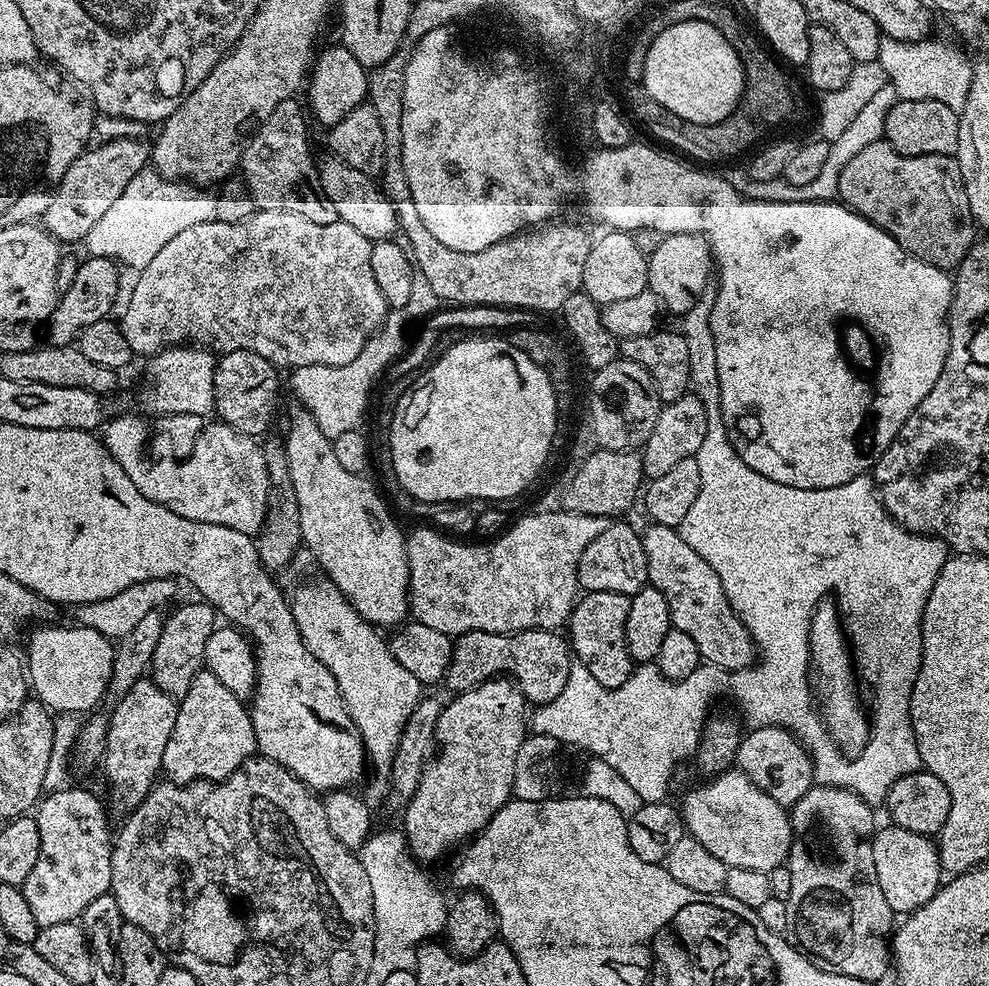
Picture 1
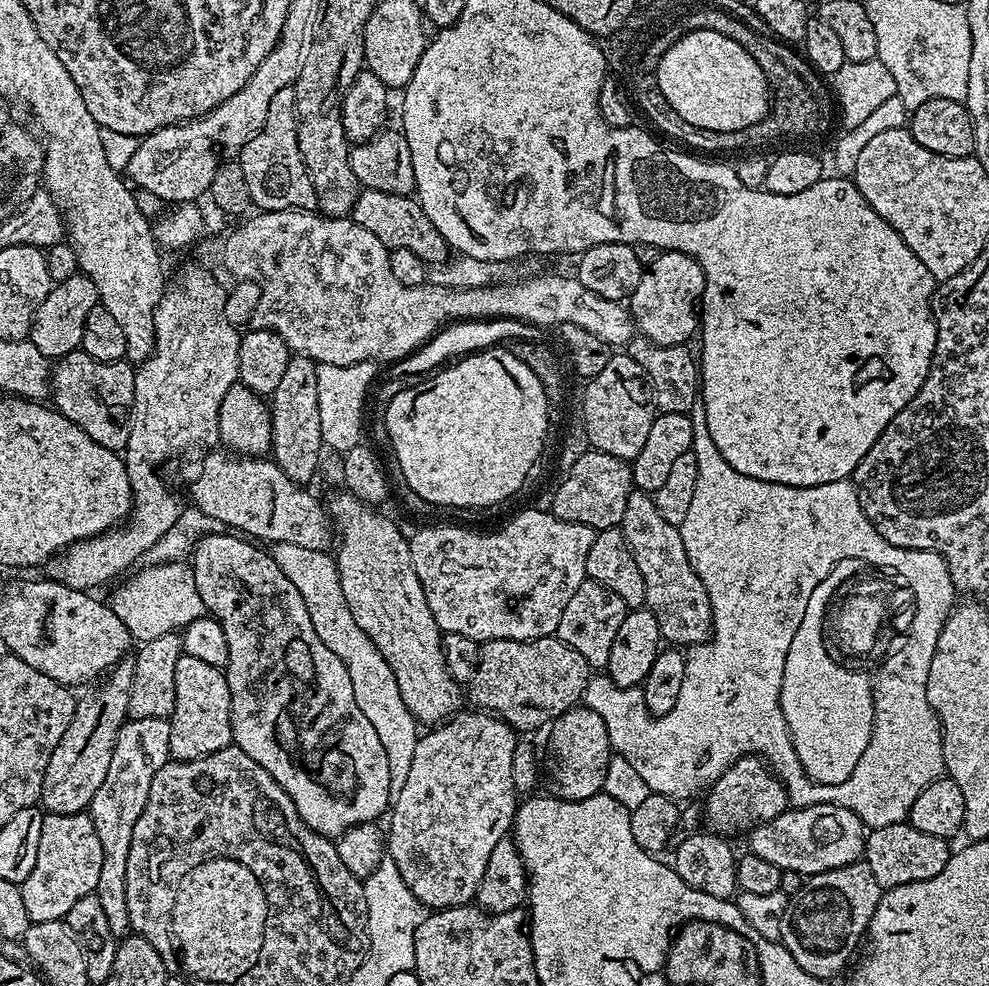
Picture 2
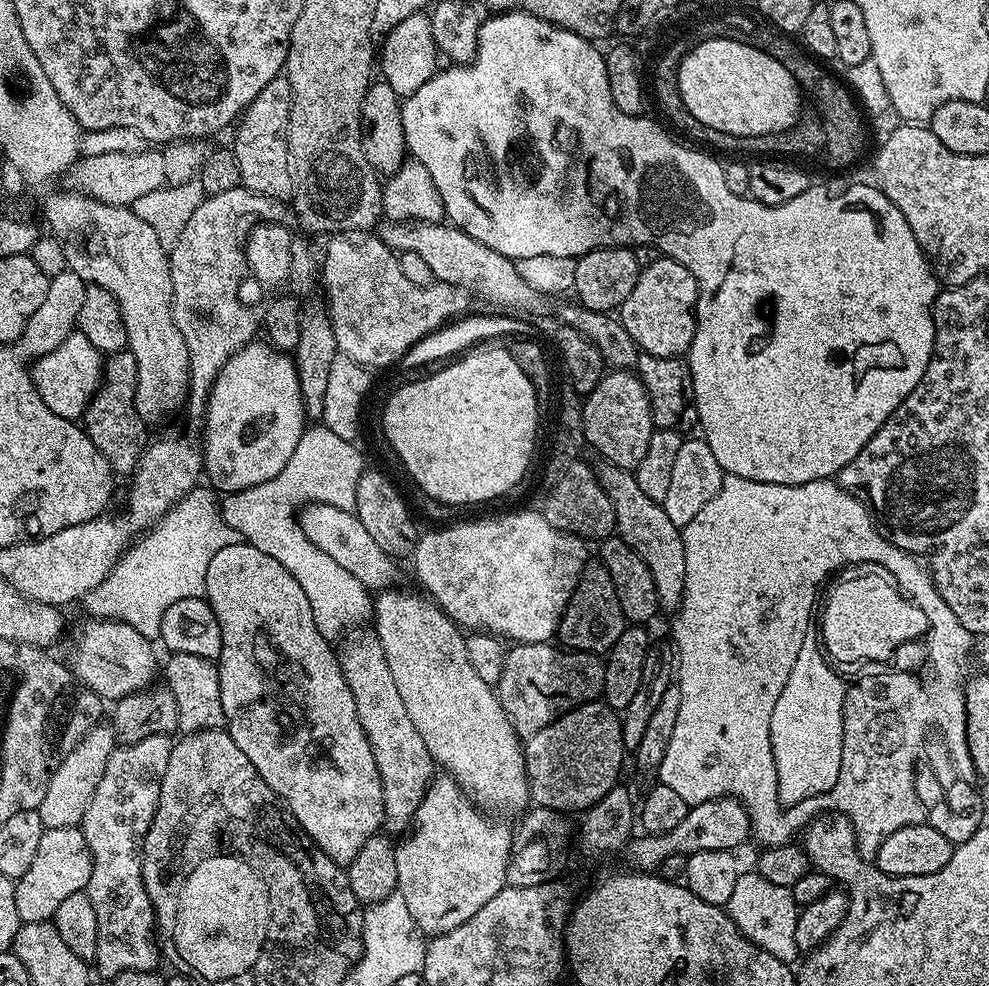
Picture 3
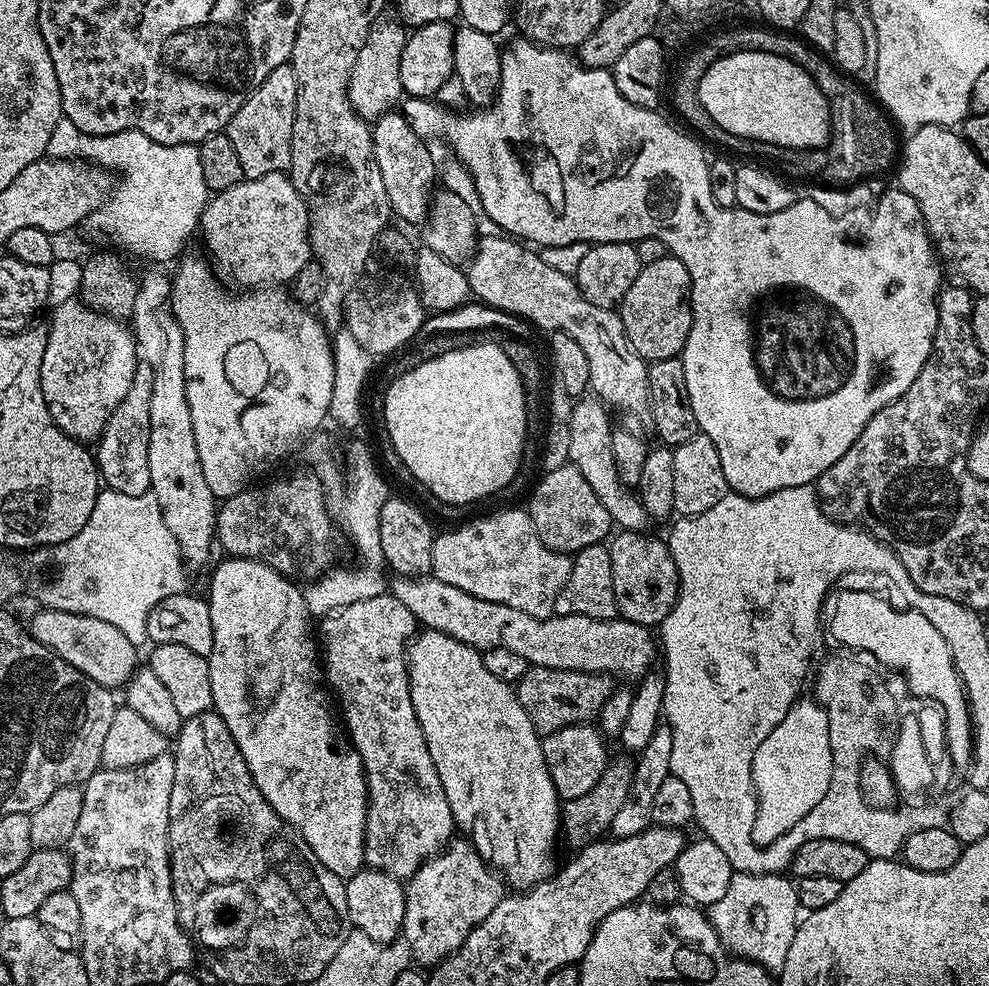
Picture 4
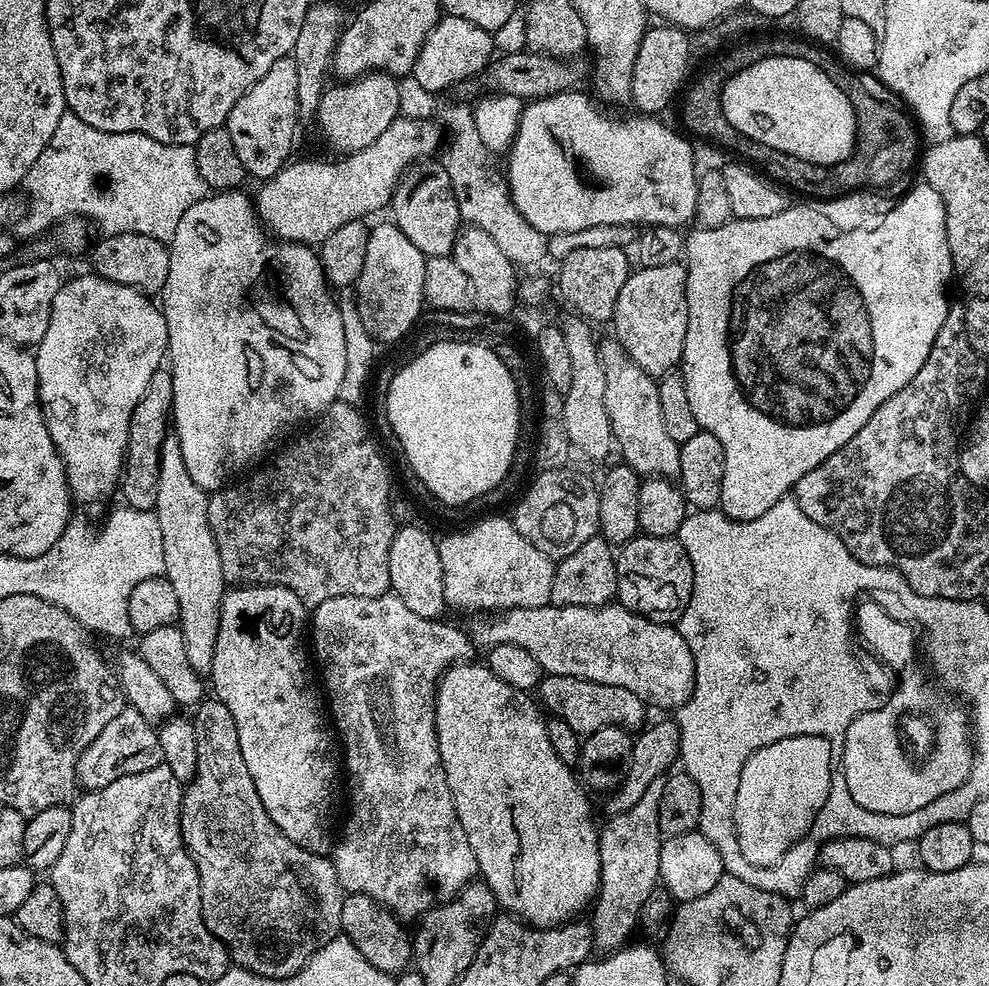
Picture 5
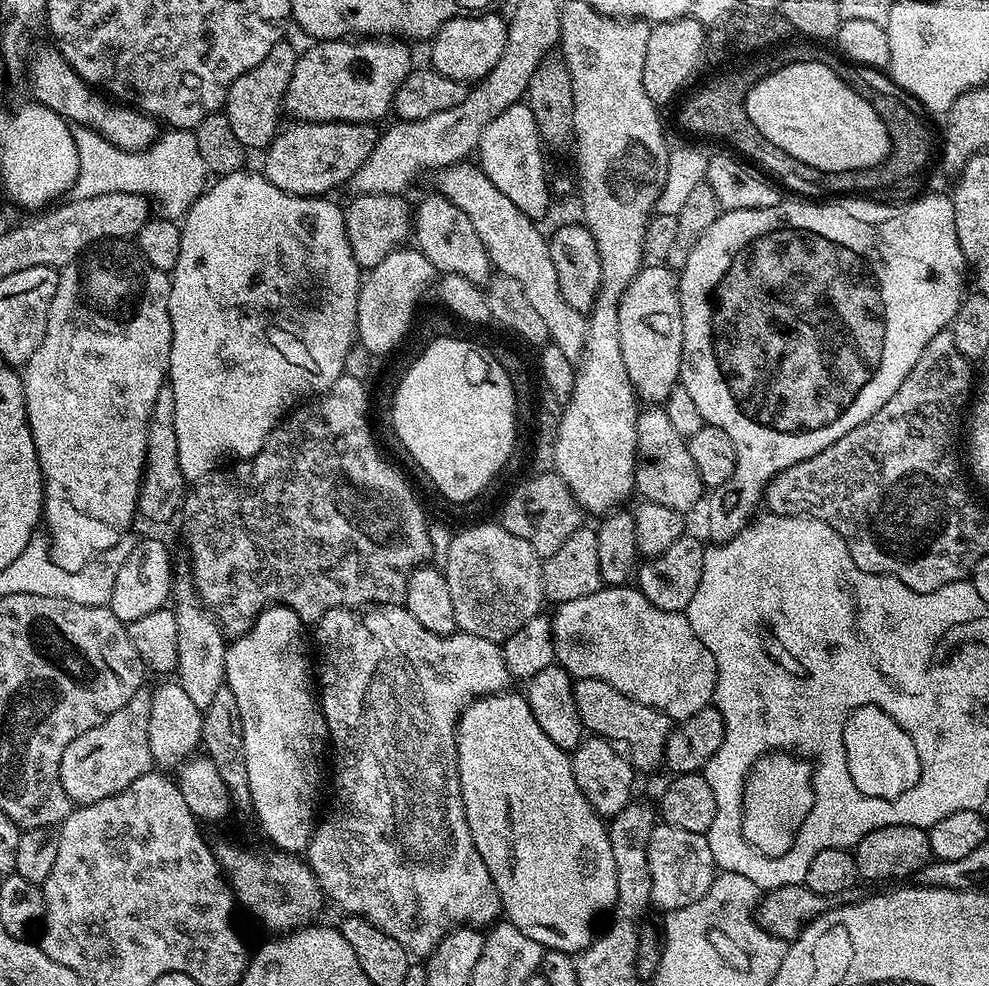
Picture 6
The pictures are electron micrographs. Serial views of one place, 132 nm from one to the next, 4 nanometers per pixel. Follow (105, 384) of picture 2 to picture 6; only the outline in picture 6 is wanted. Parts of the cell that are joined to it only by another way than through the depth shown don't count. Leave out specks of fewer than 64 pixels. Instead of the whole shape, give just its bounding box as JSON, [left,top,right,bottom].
[138,382,186,524]

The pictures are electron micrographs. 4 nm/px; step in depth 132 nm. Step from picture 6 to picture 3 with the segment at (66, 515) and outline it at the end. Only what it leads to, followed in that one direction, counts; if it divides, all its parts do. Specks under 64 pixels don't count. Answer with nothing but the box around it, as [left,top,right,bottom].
[30,330,103,421]

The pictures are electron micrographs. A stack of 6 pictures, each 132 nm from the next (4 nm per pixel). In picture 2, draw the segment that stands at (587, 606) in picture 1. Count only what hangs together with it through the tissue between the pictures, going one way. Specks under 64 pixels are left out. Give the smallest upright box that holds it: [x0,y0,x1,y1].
[556,578,628,669]

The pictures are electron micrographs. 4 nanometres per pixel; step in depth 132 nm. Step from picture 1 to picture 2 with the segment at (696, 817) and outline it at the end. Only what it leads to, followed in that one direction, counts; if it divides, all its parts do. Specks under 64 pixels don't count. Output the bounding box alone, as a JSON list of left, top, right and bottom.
[747,804,866,878]

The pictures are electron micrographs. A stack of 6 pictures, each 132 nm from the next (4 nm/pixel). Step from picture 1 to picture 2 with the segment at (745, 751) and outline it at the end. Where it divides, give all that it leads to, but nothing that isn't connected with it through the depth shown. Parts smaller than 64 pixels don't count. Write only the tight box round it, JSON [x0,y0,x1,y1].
[703,756,790,834]

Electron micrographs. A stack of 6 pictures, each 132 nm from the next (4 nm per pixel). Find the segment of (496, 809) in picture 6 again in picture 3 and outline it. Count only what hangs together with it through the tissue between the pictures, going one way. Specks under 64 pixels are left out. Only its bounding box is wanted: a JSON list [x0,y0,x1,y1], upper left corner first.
[374,586,530,813]

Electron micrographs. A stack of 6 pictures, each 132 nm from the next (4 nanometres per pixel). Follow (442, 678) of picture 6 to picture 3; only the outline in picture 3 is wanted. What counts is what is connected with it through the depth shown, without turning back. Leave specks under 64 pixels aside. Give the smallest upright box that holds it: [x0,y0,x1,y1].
[339,631,434,833]

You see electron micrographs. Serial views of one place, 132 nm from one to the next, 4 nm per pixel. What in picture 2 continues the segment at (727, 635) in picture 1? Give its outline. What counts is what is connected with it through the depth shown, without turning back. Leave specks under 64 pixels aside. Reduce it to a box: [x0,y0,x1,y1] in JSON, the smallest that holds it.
[620,490,712,648]

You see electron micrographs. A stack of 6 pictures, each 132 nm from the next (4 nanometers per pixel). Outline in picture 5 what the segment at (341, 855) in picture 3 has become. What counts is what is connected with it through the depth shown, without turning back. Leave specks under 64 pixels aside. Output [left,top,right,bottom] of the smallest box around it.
[210,584,342,852]

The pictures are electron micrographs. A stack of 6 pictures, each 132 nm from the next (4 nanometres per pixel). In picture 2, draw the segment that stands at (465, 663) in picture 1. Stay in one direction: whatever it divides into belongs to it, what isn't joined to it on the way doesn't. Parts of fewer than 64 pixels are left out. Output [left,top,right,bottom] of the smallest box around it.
[470,636,594,733]

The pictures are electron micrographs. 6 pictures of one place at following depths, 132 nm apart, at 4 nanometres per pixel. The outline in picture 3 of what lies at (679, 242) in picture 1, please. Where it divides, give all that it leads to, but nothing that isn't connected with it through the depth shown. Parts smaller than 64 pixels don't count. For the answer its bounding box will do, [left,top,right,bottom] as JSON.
[618,258,696,358]

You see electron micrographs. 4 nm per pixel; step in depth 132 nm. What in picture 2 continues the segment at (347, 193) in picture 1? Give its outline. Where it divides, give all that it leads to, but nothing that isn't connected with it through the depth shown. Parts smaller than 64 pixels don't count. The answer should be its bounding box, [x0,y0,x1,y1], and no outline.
[350,188,449,266]

